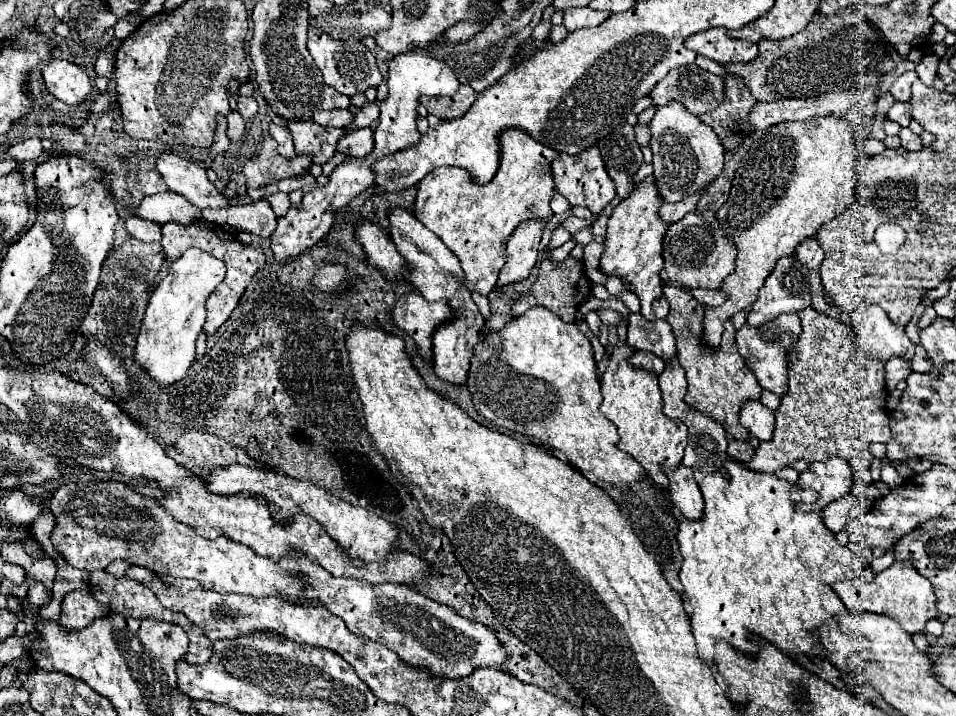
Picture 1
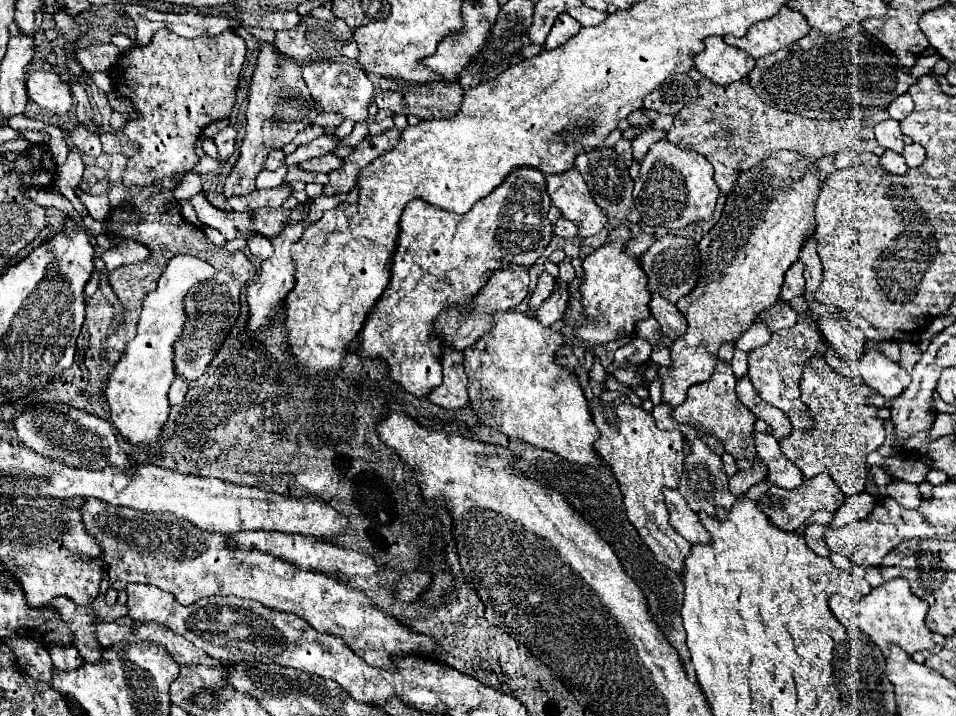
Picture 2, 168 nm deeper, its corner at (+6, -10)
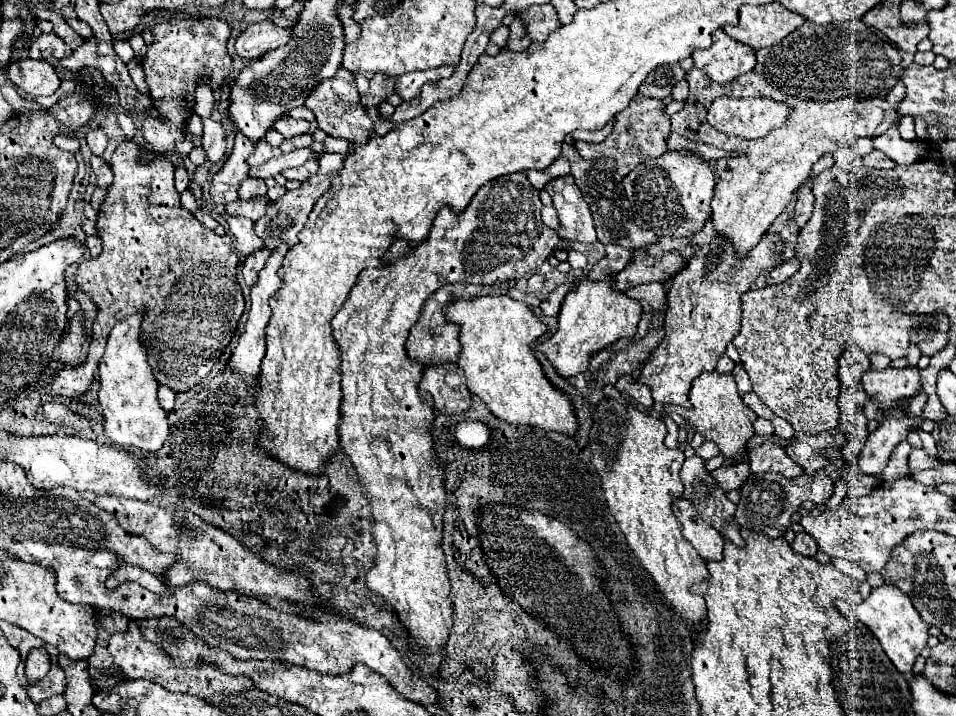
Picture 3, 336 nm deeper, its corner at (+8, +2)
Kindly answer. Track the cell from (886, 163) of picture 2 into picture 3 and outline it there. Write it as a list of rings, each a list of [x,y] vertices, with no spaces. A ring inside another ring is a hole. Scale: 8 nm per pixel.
[[[872,150],[868,156],[864,156],[864,166],[868,168],[894,168],[896,164],[892,160],[888,160],[882,152],[878,150]]]

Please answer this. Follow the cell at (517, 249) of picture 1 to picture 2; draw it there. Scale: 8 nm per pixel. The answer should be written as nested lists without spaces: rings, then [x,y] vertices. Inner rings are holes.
[[[506,266],[506,268],[500,268],[498,272],[492,272],[490,274],[490,280],[488,284],[478,292],[476,296],[476,306],[470,314],[466,316],[460,316],[456,312],[456,308],[448,308],[444,310],[436,322],[434,322],[434,332],[438,332],[442,336],[442,342],[448,344],[448,346],[454,346],[458,350],[464,350],[464,348],[470,348],[474,342],[478,342],[486,332],[490,332],[494,328],[494,314],[498,312],[506,312],[506,310],[512,310],[514,306],[518,306],[526,294],[528,294],[528,284],[530,284],[530,278],[528,278],[528,268],[518,268],[518,266]]]

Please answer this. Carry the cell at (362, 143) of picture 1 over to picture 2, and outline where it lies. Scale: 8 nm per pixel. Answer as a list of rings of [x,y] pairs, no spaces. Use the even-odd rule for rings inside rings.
[[[326,154],[326,156],[320,156],[320,158],[314,158],[314,160],[306,160],[300,164],[304,170],[312,170],[312,172],[332,172],[334,168],[340,168],[342,166],[342,158],[336,156],[336,154]]]

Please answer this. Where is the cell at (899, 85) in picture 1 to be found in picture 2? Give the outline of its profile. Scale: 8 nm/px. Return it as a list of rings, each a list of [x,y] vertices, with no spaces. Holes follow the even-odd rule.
[[[906,92],[906,94],[902,94],[902,96],[898,96],[898,100],[894,100],[886,110],[888,110],[888,114],[890,118],[896,118],[896,120],[904,120],[910,112],[912,112],[912,108],[914,108],[914,104],[912,104],[912,98],[910,98],[910,94]]]

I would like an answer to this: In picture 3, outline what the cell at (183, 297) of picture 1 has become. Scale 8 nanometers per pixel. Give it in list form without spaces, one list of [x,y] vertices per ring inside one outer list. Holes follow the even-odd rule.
[[[140,312],[132,314],[128,320],[120,320],[110,336],[100,364],[100,390],[98,404],[104,416],[104,434],[118,446],[140,448],[142,452],[158,452],[168,438],[168,418],[162,406],[158,404],[156,390],[158,382],[154,380],[152,368],[148,366],[148,354],[138,342],[140,332]]]

